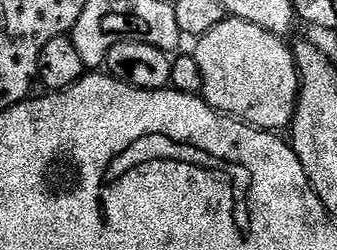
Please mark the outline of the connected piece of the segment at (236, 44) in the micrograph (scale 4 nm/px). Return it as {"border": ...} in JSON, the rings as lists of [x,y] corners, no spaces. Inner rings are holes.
{"border":[[[225,18],[210,34],[199,37],[195,41],[194,55],[198,66],[202,70],[202,99],[216,109],[253,128],[265,130],[287,129],[296,113],[296,100],[300,97],[300,74],[296,71],[296,58],[291,47],[287,48],[285,41],[267,32],[262,26],[254,22]]]}

